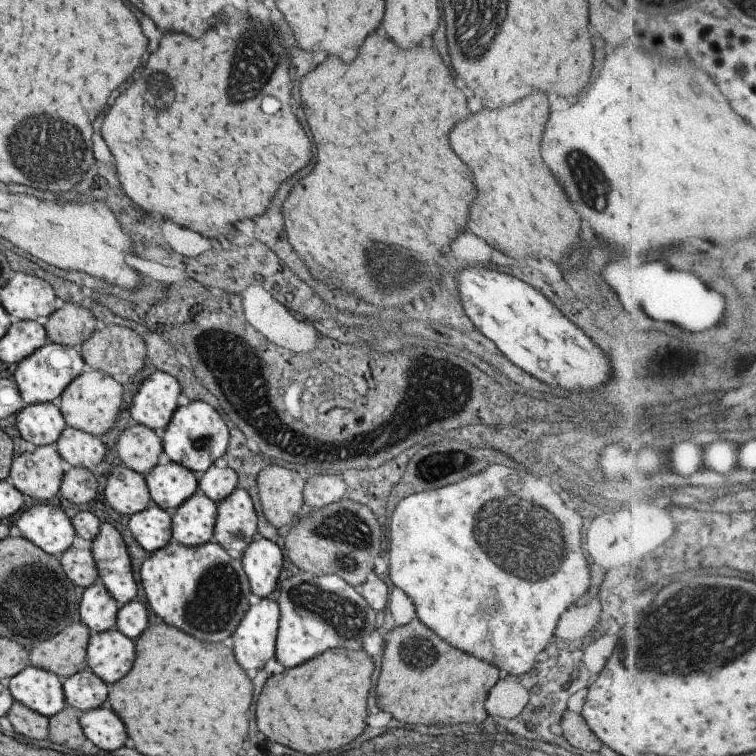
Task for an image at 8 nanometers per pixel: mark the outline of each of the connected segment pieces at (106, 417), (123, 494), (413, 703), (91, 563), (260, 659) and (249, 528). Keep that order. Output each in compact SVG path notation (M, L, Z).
M86 369L64 389L57 403L68 425L101 436L118 422L118 414L122 410L122 394L122 384L108 373Z
M115 466L108 474L108 484L103 492L110 506L122 515L132 516L147 509L152 504L152 498L149 495L148 485L145 476L135 473L126 466Z
M418 618L407 625L396 626L388 636L390 640L384 648L384 664L376 686L378 706L382 710L406 724L460 724L490 717L484 703L488 690L500 680L500 670L496 666L452 648L430 628L420 624Z
M70 547L59 556L59 561L65 574L76 586L85 590L99 581L99 572L91 548Z
M261 599L258 604L249 606L246 614L242 617L240 624L234 631L234 636L232 636L236 660L238 660L238 664L244 670L264 668L266 660L274 658L280 617L281 612L278 603L271 599Z
M236 489L232 494L229 494L224 500L216 504L218 514L211 542L220 544L231 557L240 559L248 545L252 544L252 541L259 536L257 533L258 514L256 513L254 503L252 503L252 498L248 491Z

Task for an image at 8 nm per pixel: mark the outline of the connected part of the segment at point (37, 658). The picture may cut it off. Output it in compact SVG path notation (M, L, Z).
M82 622L68 625L62 632L38 643L29 651L29 664L68 678L87 666L87 646L91 631Z

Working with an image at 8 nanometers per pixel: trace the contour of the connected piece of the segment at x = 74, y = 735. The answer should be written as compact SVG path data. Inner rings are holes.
M63 708L49 717L49 740L67 746L70 750L82 748L87 736L79 723L78 712L74 708Z

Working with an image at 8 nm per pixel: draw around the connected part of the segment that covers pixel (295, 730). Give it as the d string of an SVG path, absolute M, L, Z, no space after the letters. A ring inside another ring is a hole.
M333 648L312 658L306 664L300 664L298 668L286 670L282 676L272 676L262 690L260 704L264 706L258 706L258 716L260 716L260 726L264 728L258 730L268 740L306 754L336 750L350 744L350 740L360 736L366 726L366 716L368 716L366 700L368 700L368 690L372 686L372 672L374 672L374 662L366 652ZM272 696L280 698L278 728L272 714L274 708Z

